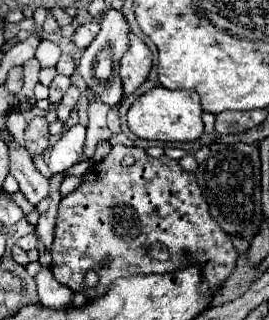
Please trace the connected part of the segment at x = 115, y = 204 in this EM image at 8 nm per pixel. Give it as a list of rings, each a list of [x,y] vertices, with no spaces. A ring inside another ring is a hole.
[[[115,145],[101,163],[93,163],[81,187],[61,199],[51,251],[55,279],[83,291],[87,299],[103,295],[119,277],[171,273],[195,263],[203,265],[203,289],[219,289],[237,261],[231,237],[211,217],[195,175],[183,171],[175,159],[153,159],[141,147],[125,145]],[[125,157],[133,157],[133,165],[123,165]],[[157,241],[167,245],[171,261],[155,263],[149,257],[149,245]],[[105,257],[111,257],[111,263],[101,267]],[[87,271],[99,275],[97,287],[85,285]]]

